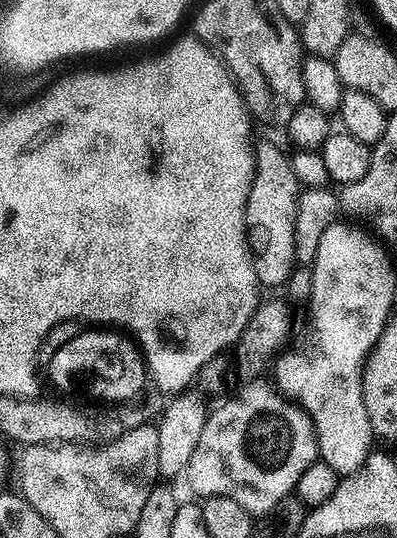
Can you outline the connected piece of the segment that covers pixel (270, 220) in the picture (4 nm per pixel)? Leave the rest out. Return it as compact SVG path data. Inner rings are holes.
M259 140L254 146L254 178L246 204L246 241L250 244L259 286L282 285L296 270L296 207L299 192L300 186L296 171L292 171L290 153L282 150L274 141Z

